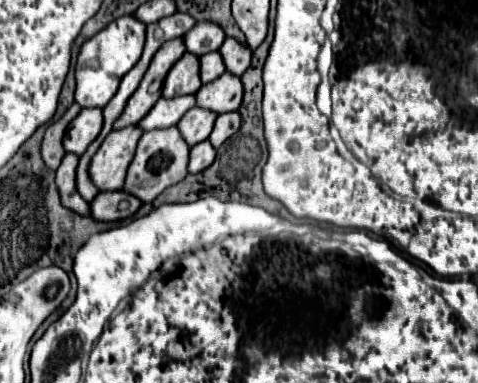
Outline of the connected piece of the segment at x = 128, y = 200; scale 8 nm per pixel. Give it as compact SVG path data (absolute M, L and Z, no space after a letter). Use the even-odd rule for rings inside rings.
M100 191L92 205L92 217L98 221L122 221L132 217L142 201L126 191Z

